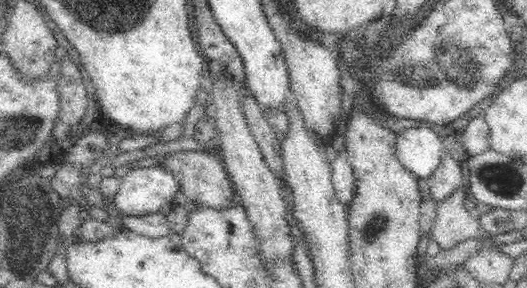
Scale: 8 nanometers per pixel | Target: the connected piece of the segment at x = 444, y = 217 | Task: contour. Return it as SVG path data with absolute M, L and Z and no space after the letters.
M463 185L438 201L430 236L443 249L455 244L463 245L468 238L476 239L484 232L479 219L465 207L465 201L468 202L468 199Z

